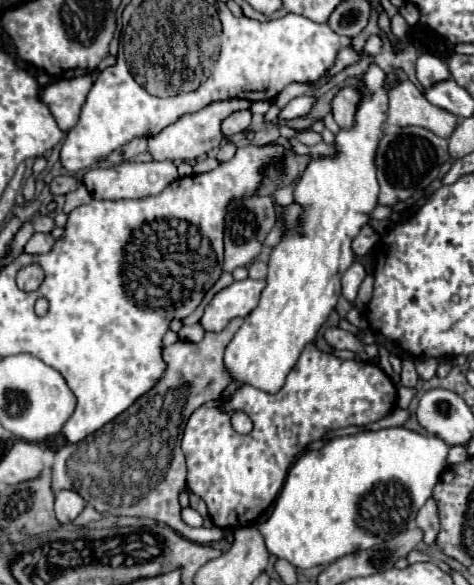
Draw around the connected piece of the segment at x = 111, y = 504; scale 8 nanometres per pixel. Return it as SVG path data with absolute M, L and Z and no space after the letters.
M235 318L221 332L207 332L199 344L179 340L165 346L163 360L167 362L167 372L153 390L143 394L131 408L119 414L117 420L97 430L93 440L65 444L55 452L51 466L53 492L75 490L103 514L157 520L199 544L223 540L225 530L217 526L191 528L181 520L179 494L185 490L187 476L181 438L189 416L199 406L217 400L231 382L223 368L223 352L241 324L243 318Z

